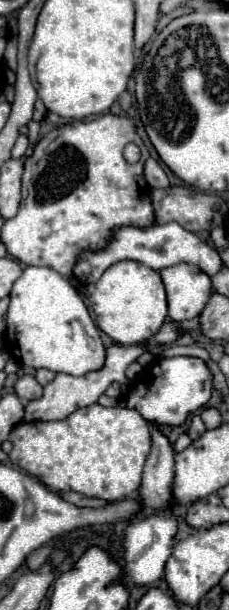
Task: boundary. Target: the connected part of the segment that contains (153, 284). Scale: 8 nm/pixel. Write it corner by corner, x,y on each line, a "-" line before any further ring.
118,261
110,265
92,287
88,301
92,303
96,325
110,339
122,345
138,345
148,341
158,333
166,319
166,291
160,273
138,261

